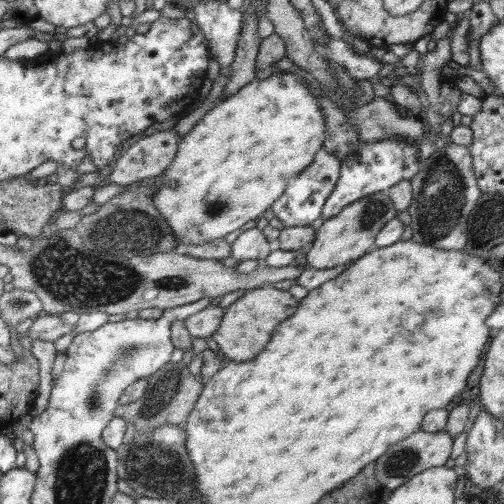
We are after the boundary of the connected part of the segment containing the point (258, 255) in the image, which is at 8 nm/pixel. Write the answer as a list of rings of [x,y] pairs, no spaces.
[[[257,228],[242,230],[231,244],[231,257],[240,262],[256,260],[264,264],[264,260],[274,251],[273,246],[263,236],[263,231]]]

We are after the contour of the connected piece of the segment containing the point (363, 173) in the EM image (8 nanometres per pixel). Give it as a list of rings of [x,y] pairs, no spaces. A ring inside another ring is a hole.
[[[394,138],[361,143],[356,151],[341,159],[341,172],[322,210],[324,221],[338,215],[346,206],[377,193],[386,192],[402,180],[411,180],[420,169],[419,148]]]

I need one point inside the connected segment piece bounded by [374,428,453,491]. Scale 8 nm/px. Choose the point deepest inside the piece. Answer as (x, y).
(421, 450)

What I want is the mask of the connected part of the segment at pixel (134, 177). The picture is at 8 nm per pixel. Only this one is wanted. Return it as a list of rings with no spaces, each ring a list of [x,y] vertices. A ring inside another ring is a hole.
[[[174,128],[133,139],[114,160],[108,184],[126,187],[144,178],[158,178],[174,160],[178,146],[179,137]]]

